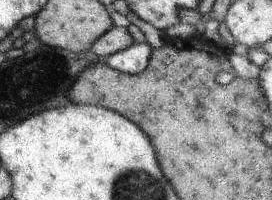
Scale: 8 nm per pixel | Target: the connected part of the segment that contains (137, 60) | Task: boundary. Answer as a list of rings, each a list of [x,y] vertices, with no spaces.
[[[141,42],[119,50],[102,60],[107,67],[124,74],[138,74],[145,69],[150,58],[150,46]]]

